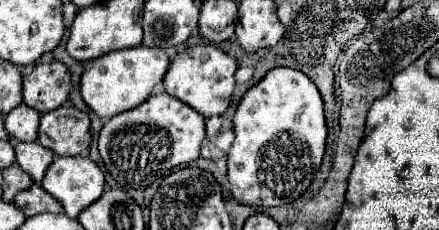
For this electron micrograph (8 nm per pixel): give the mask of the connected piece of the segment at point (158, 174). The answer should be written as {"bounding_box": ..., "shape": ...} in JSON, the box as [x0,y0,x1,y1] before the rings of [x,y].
{"bounding_box":[99,93,205,189],"shape":[[[159,93],[159,95],[151,95],[139,107],[111,117],[101,129],[99,153],[101,153],[101,159],[107,167],[107,171],[113,175],[113,179],[119,185],[123,185],[125,189],[145,189],[151,183],[161,181],[175,167],[181,167],[181,165],[187,165],[187,163],[199,159],[203,139],[205,139],[205,117],[199,115],[189,105],[185,105],[183,101],[171,97],[169,93]]]}

